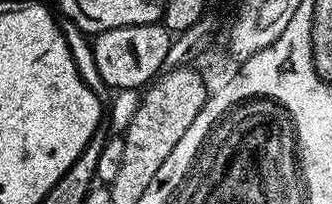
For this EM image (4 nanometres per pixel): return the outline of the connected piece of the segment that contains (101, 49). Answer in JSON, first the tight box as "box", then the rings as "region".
{"box":[91,22,172,91],"region":[[[154,22],[101,32],[94,35],[91,48],[101,80],[107,88],[112,91],[139,90],[146,87],[164,69],[163,61],[165,56],[169,56],[172,41],[172,31],[159,22]]]}

